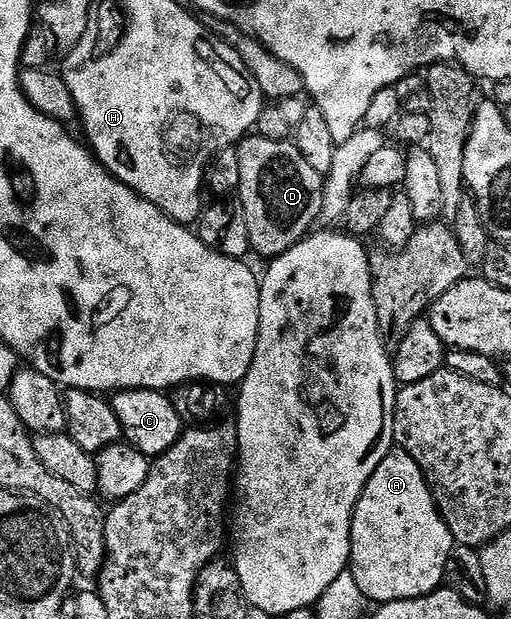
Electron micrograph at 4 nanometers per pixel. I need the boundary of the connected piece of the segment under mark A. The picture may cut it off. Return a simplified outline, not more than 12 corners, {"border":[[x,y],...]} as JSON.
{"border":[[393,448],[352,513],[369,603],[441,589],[454,543],[422,468]]}

